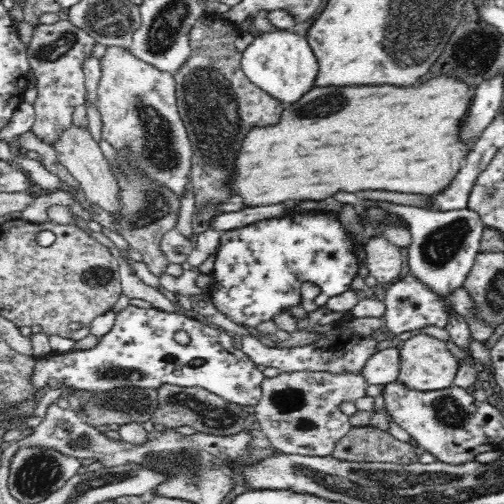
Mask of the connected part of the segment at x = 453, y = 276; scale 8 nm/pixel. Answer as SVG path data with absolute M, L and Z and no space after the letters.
M341 192L334 197L342 204L351 204L357 214L363 211L380 208L388 214L398 214L405 218L410 228L410 246L408 246L408 268L410 275L418 279L426 288L446 300L461 288L472 271L476 256L479 253L480 240L484 225L474 212L466 209L428 211L414 206L400 206L386 201L375 201L359 193Z

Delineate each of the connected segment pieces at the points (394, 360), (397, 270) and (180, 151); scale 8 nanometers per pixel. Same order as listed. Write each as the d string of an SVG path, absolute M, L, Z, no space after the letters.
M388 348L372 354L359 373L366 384L383 384L388 380L394 380L398 375L398 370L399 351L398 349Z
M380 236L368 240L365 248L368 271L380 284L395 282L401 274L404 258L400 248Z
M107 46L99 63L101 77L95 105L101 112L101 136L116 149L128 147L132 161L154 181L184 194L190 184L192 150L178 112L174 75L136 58L121 46Z

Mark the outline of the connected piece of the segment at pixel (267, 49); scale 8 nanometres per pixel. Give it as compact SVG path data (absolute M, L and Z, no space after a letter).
M286 29L260 31L241 52L240 64L243 73L255 85L276 97L280 102L288 103L297 101L313 88L318 68L316 57L313 55L307 38Z

